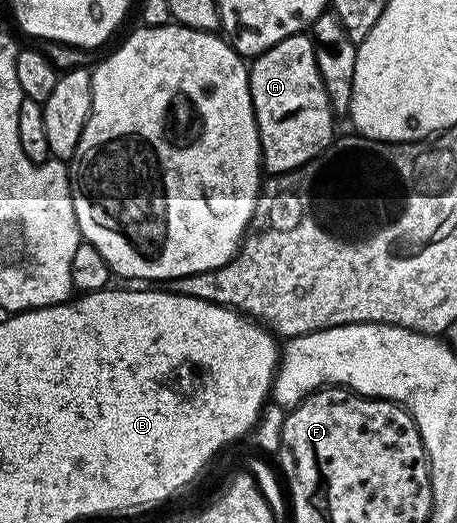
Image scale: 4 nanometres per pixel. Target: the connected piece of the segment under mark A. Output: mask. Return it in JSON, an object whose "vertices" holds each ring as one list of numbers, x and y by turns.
{"vertices":[[310,33,294,34,259,54,250,63,247,71,249,92,255,109,255,119,259,129,259,147,263,153,263,170,268,175,288,174,291,170,312,162,318,154,331,145,335,134,337,115,331,110,321,72,317,72,315,44]]}

